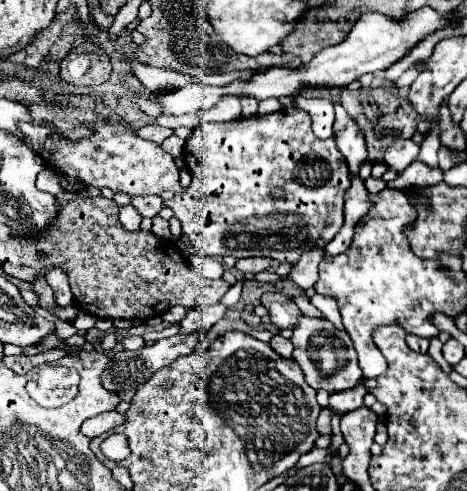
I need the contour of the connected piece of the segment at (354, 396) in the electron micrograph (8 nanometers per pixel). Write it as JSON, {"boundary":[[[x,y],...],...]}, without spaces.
{"boundary":[[[359,381],[359,385],[355,385],[355,389],[347,389],[343,393],[331,393],[329,405],[333,407],[335,413],[337,411],[347,413],[347,411],[353,411],[363,405],[365,393],[367,393],[367,389],[363,389],[363,381]]]}

